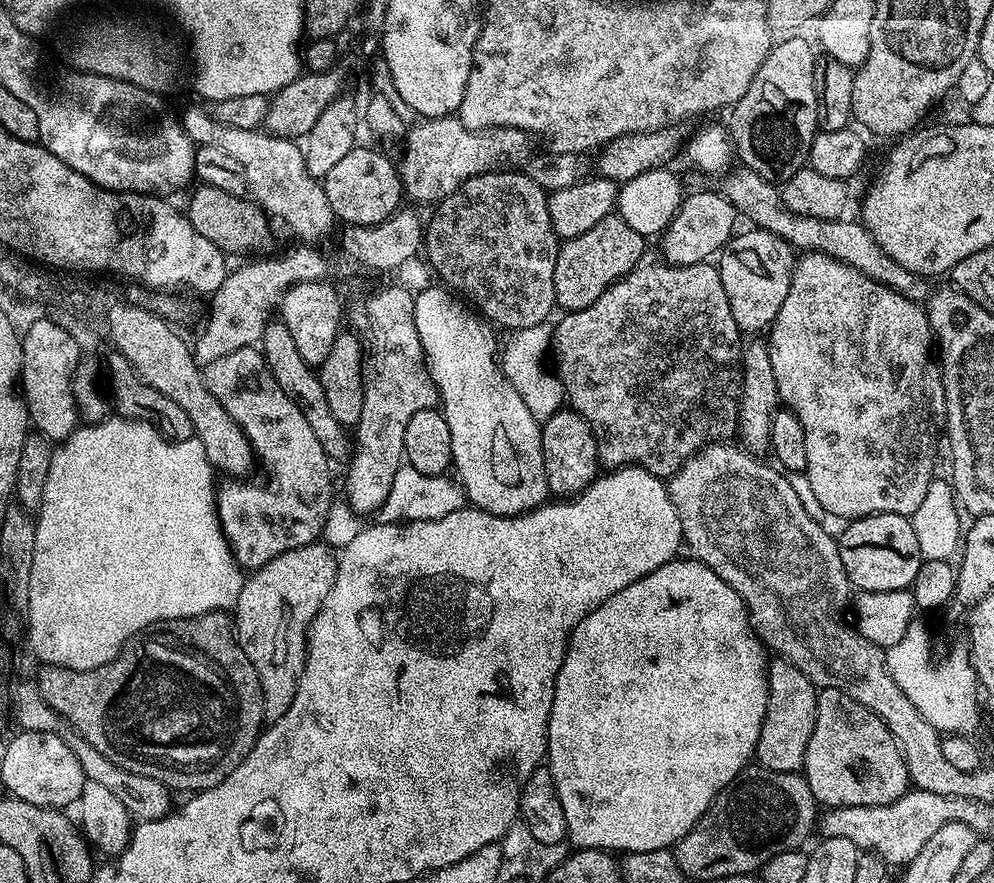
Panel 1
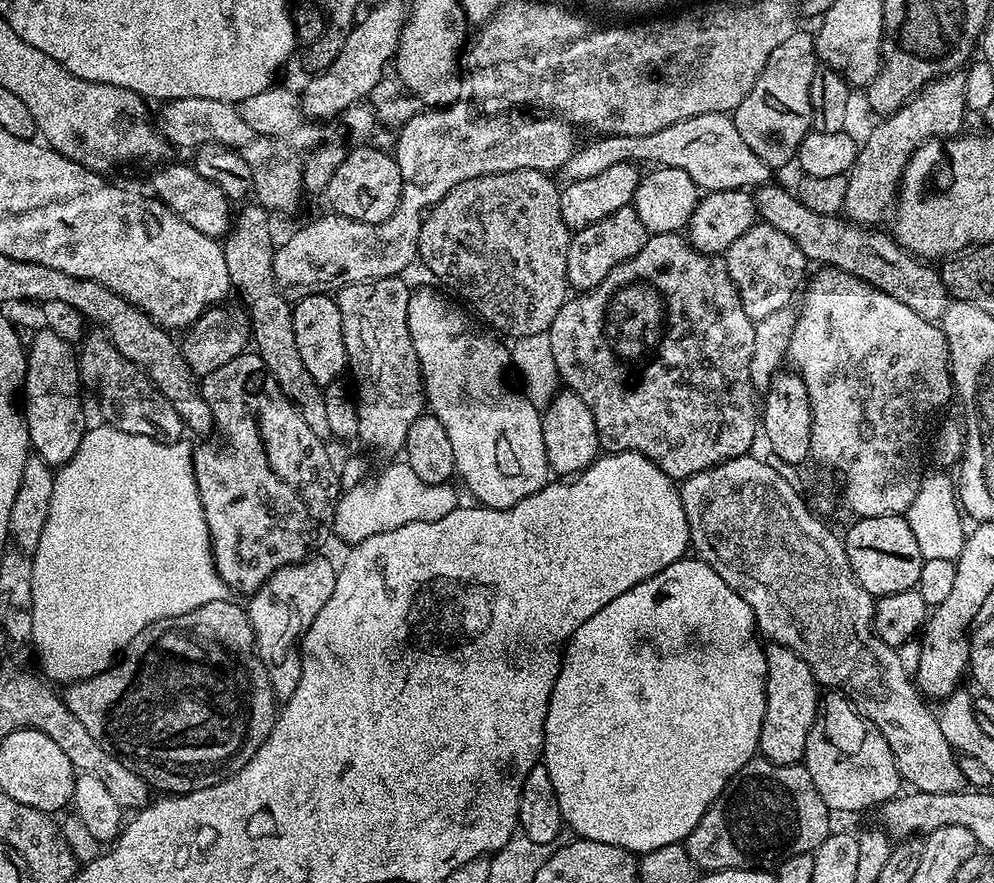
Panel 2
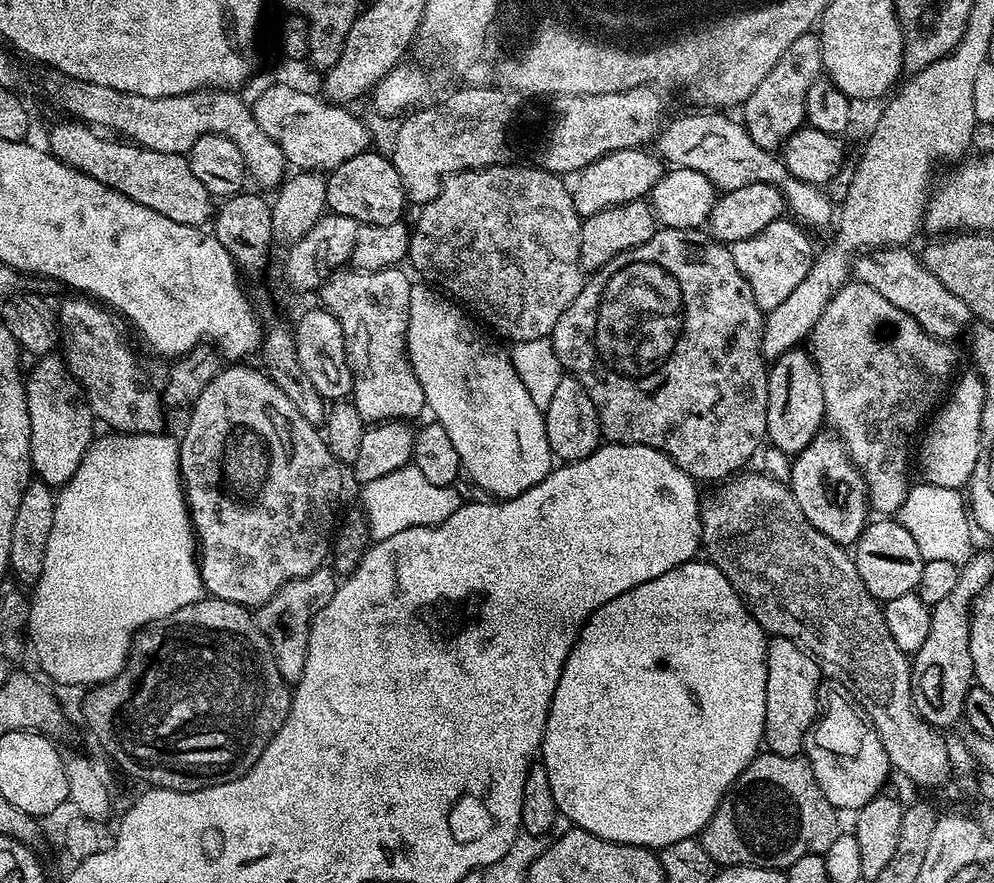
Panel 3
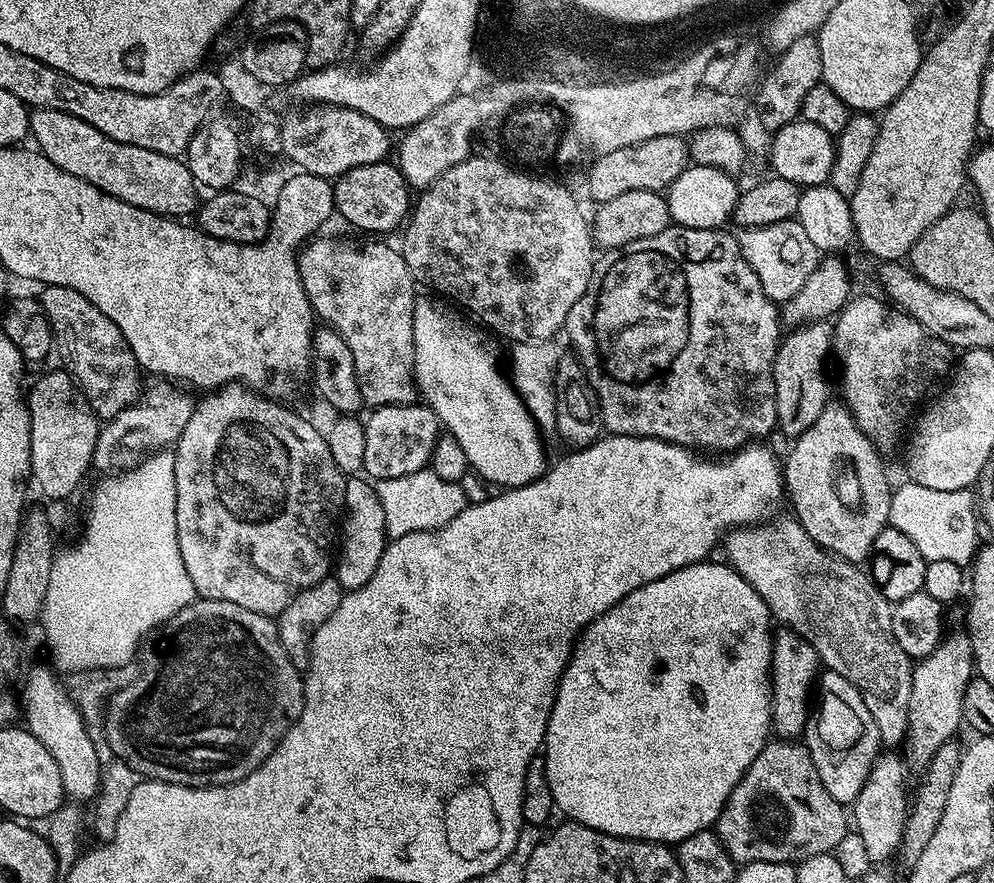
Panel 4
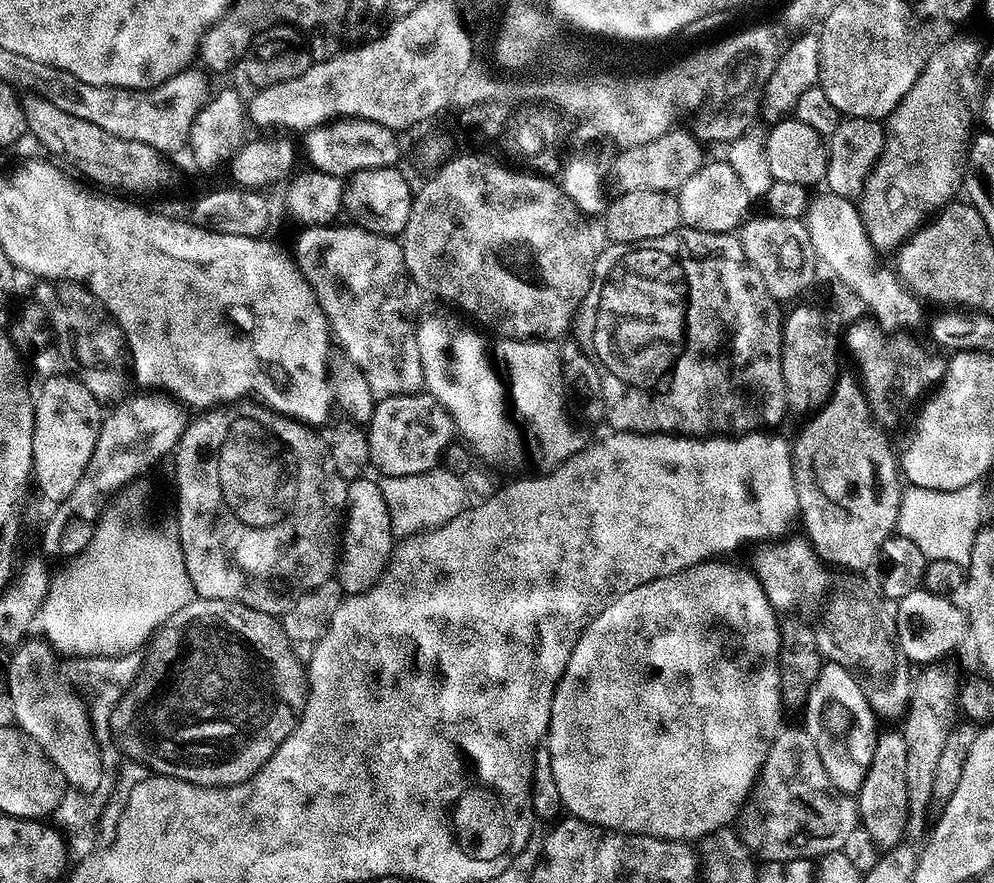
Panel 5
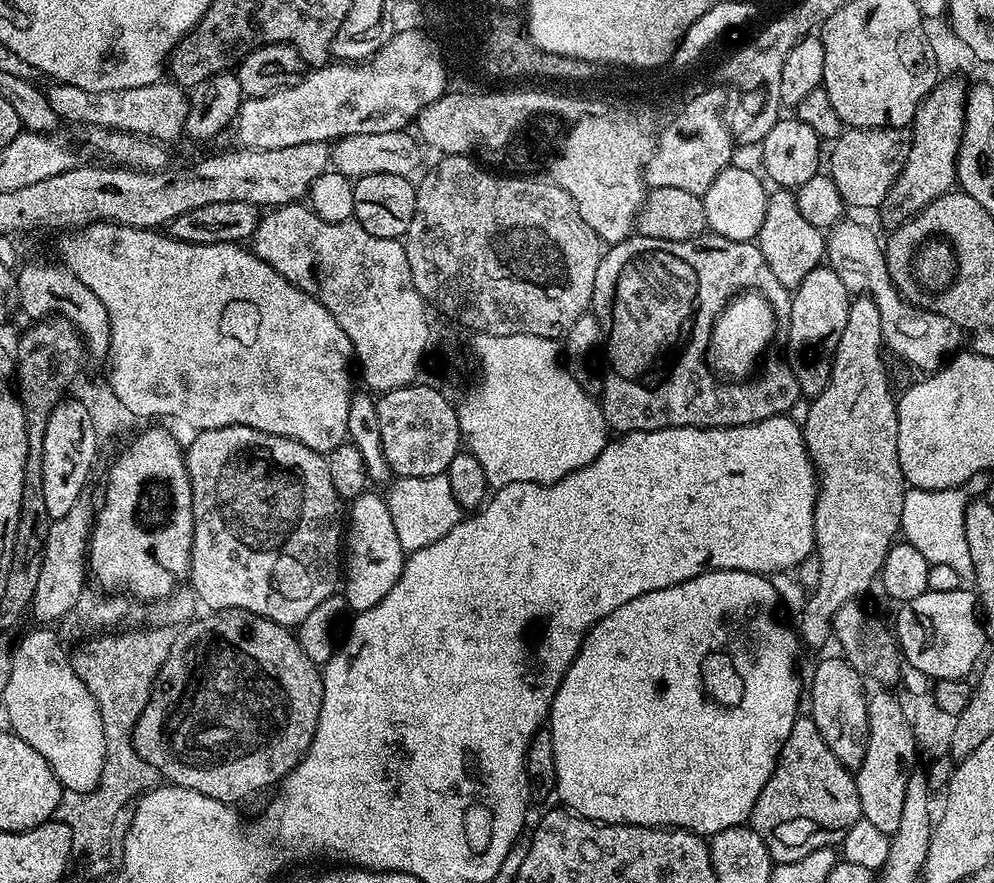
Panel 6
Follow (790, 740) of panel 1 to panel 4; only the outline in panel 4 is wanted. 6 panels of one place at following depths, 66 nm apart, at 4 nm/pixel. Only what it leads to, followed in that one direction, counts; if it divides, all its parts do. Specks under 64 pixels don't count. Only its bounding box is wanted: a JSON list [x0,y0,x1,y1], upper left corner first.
[772,627,821,740]

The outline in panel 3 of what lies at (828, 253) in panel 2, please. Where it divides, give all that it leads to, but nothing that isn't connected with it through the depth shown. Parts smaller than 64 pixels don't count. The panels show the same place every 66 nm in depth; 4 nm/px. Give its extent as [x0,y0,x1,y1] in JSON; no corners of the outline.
[851,246,974,342]

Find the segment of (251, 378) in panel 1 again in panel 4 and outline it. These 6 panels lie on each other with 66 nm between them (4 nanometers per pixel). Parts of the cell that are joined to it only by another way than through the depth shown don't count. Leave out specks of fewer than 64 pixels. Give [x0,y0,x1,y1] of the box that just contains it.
[174,383,344,617]

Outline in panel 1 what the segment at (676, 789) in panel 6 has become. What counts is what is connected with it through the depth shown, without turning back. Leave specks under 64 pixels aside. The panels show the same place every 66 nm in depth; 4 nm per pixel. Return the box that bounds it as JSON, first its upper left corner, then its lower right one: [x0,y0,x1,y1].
[546,558,768,854]

